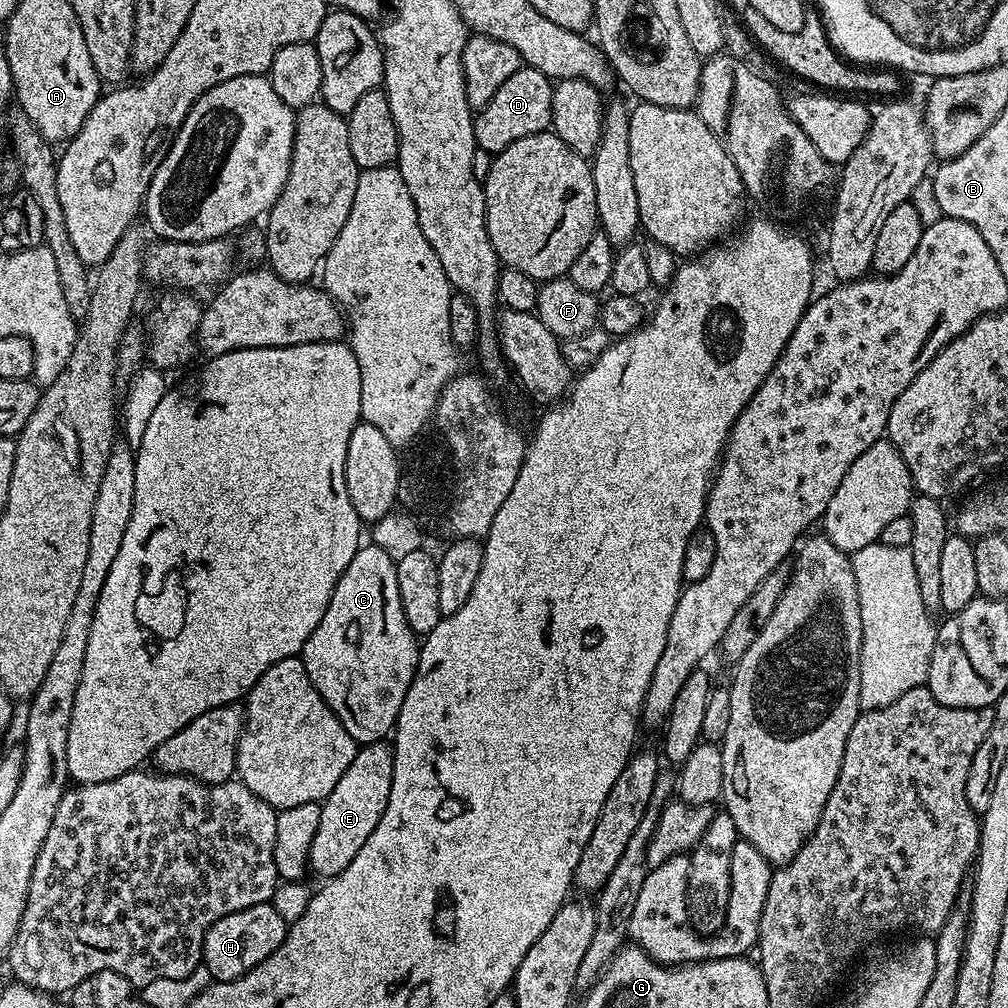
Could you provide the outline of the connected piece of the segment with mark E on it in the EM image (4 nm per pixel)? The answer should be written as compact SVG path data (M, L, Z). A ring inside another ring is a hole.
M387 743L357 747L354 762L350 762L346 774L338 778L338 786L334 786L334 790L330 790L330 794L320 804L320 821L309 860L313 873L317 872L320 878L327 878L342 874L342 870L350 866L354 854L358 854L366 838L374 834L374 826L378 826L386 810L393 774L392 749Z

